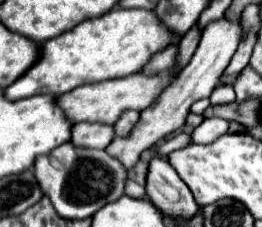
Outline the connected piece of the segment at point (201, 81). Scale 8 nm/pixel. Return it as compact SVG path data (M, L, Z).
M218 19L218 21L212 21L206 25L204 33L202 33L202 39L200 39L200 45L196 49L196 53L192 55L190 63L180 71L180 75L176 77L174 83L170 83L156 99L156 103L152 103L152 107L148 111L142 111L140 113L140 119L136 123L136 127L128 133L128 137L116 137L112 139L112 143L108 145L108 153L110 155L116 155L116 159L120 159L120 163L124 163L124 169L132 169L138 159L140 159L140 153L144 149L150 149L154 147L160 139L164 139L166 135L178 131L184 123L186 123L186 117L190 113L190 107L194 101L202 99L202 97L210 97L212 89L218 85L224 69L228 67L236 47L238 47L238 41L240 41L240 23L230 23L228 19Z

